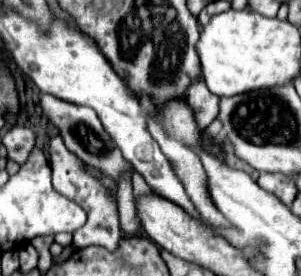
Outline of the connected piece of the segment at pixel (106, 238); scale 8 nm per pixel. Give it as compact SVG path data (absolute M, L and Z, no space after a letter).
M58 135L50 141L50 163L52 163L52 185L54 185L54 189L58 193L66 195L68 199L80 203L84 207L84 211L88 213L86 225L80 227L74 233L74 241L72 243L76 247L100 245L100 247L106 247L106 249L114 251L118 247L118 241L122 239L116 201L112 201L112 197L108 197L108 193L104 193L104 189L100 189L100 185L96 185L96 181L92 181L92 177L84 177L84 173L80 173L82 161L74 153L70 153L66 149L66 145L62 143L62 139Z

